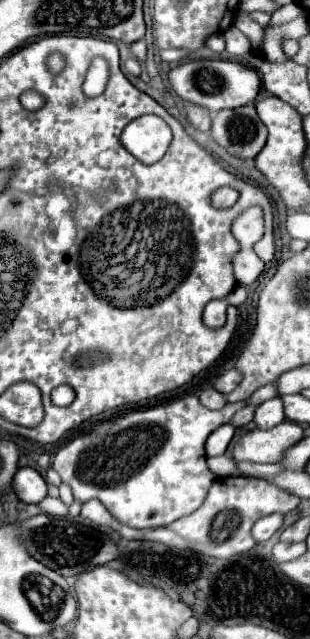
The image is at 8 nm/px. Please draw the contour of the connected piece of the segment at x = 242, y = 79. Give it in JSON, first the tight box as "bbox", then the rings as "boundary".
{"bbox":[168,60,260,112],"boundary":[[[192,60],[184,62],[168,72],[168,80],[172,90],[186,102],[208,108],[210,112],[218,112],[224,108],[240,108],[248,102],[254,102],[260,90],[260,78],[256,70],[228,60]]]}

